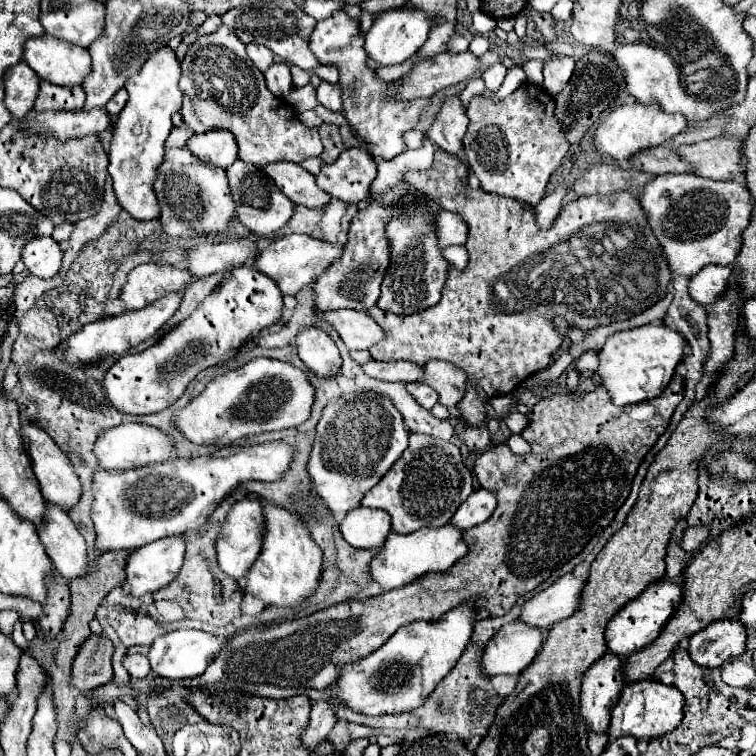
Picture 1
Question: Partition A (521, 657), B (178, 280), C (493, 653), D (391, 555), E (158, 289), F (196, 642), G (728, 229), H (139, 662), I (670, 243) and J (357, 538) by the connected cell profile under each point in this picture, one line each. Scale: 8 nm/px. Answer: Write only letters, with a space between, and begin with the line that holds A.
A C
B E
D
F
G I
H
J

